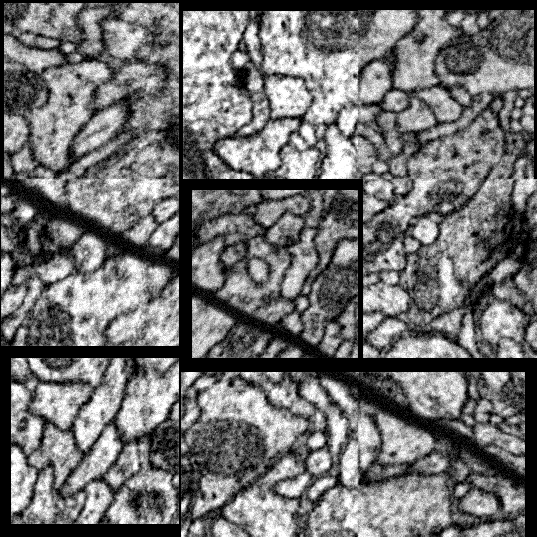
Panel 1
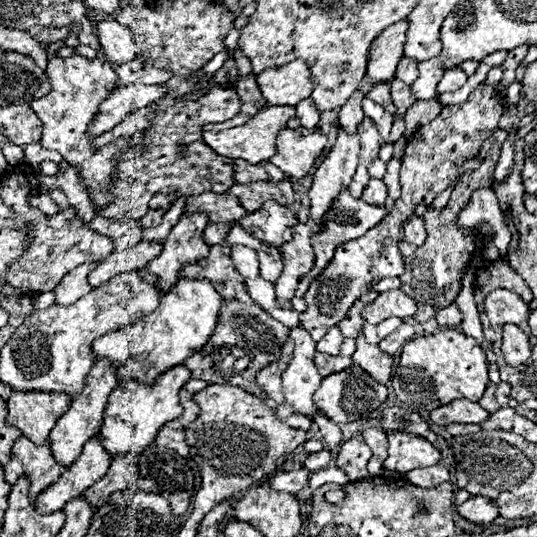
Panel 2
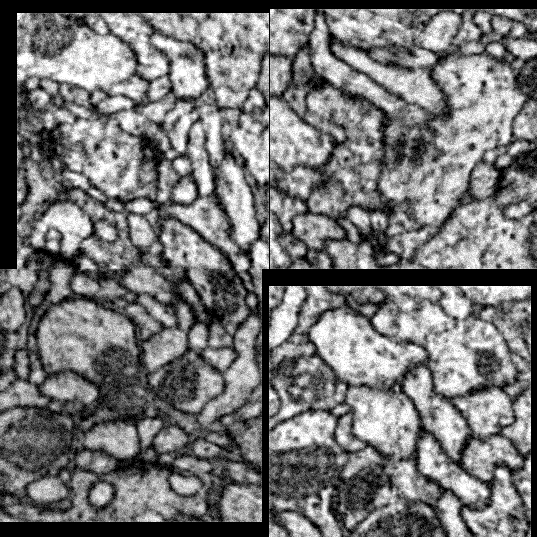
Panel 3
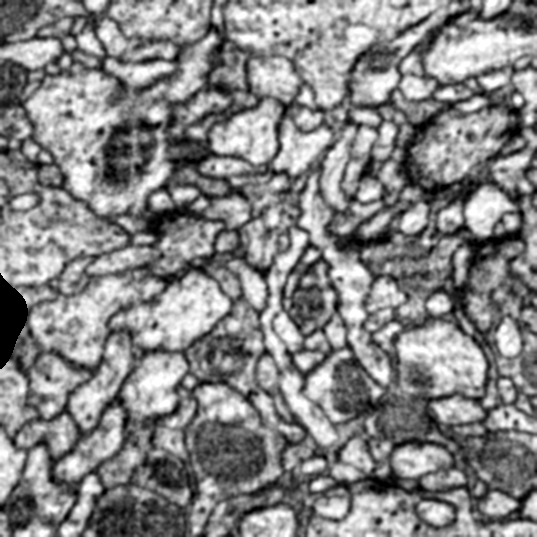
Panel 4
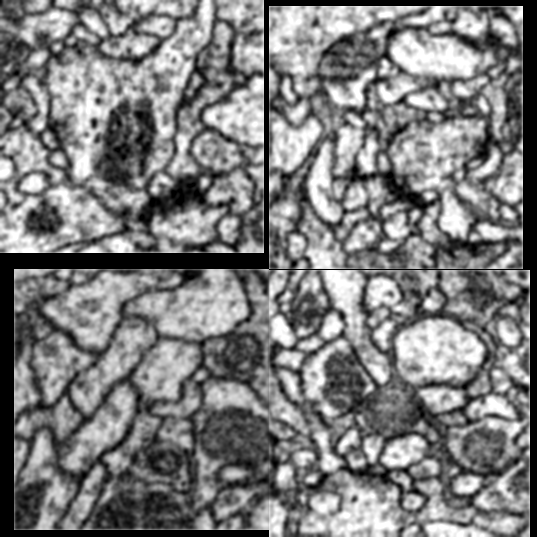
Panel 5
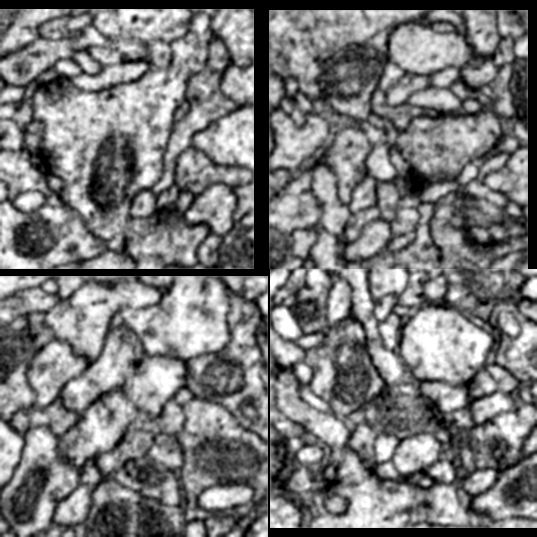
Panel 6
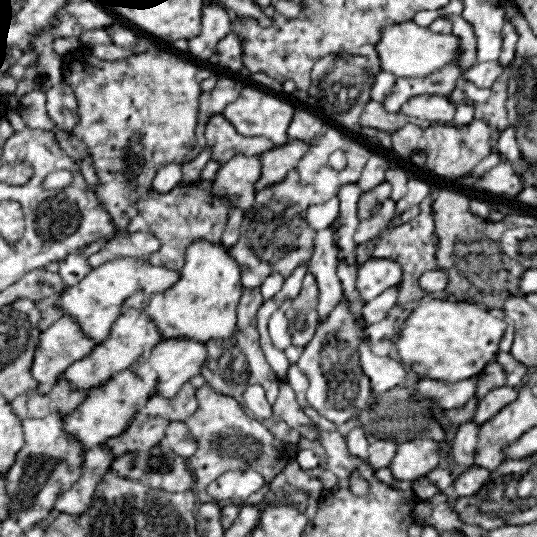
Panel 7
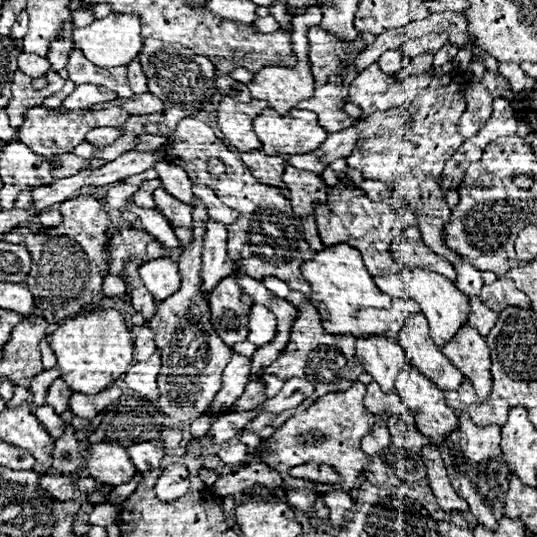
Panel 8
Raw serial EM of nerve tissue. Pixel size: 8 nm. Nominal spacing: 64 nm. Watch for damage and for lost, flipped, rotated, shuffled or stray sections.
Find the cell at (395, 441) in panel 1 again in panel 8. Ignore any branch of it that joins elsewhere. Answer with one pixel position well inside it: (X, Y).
(108, 464)

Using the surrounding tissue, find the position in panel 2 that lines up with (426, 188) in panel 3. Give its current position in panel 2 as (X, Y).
(113, 180)

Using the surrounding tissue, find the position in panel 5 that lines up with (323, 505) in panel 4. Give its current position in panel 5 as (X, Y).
(316, 499)

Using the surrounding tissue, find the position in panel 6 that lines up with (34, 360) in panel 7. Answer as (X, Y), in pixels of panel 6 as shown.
(34, 369)

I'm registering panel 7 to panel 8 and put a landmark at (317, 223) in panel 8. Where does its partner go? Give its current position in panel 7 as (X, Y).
(226, 213)

